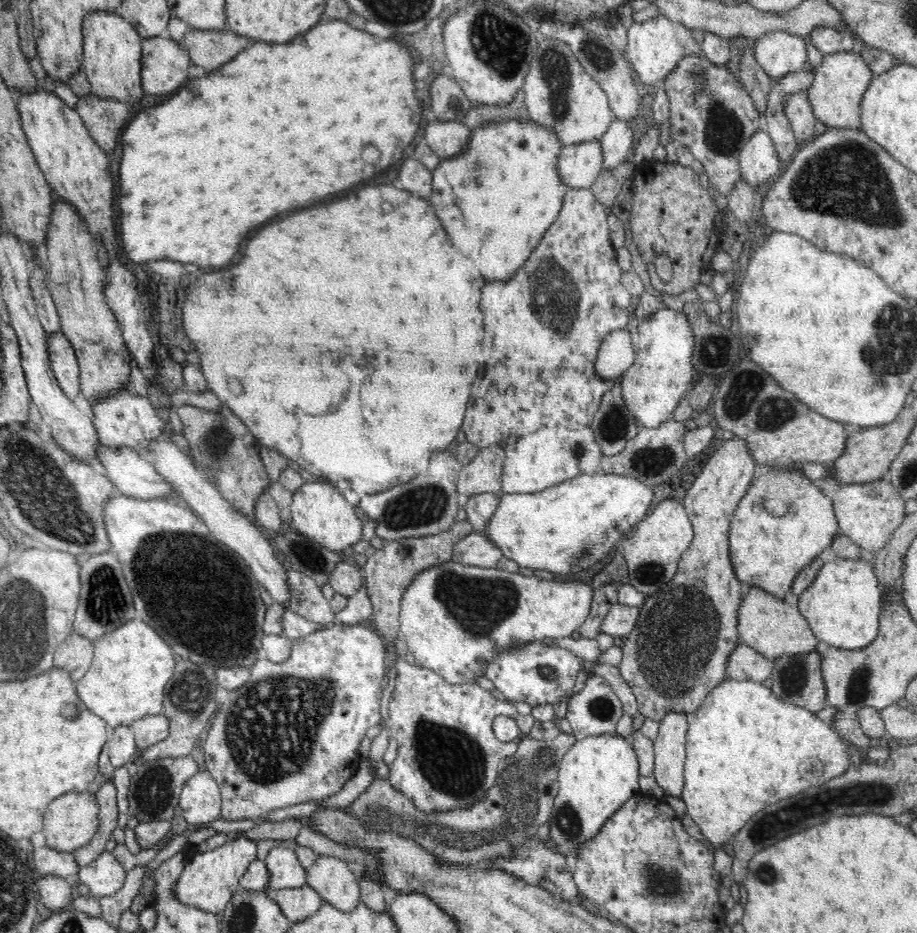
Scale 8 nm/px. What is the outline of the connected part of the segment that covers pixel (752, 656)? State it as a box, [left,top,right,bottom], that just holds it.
[727,643,773,683]

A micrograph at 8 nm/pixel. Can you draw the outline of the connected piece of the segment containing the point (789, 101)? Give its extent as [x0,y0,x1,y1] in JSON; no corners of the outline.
[784,91,816,142]

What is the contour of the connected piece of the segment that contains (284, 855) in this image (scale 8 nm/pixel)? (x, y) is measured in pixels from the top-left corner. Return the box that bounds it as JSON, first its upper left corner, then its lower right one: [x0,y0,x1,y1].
[262,847,306,893]

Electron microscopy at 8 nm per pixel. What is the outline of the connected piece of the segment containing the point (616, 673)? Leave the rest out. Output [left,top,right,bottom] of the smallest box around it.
[581,661,639,718]

